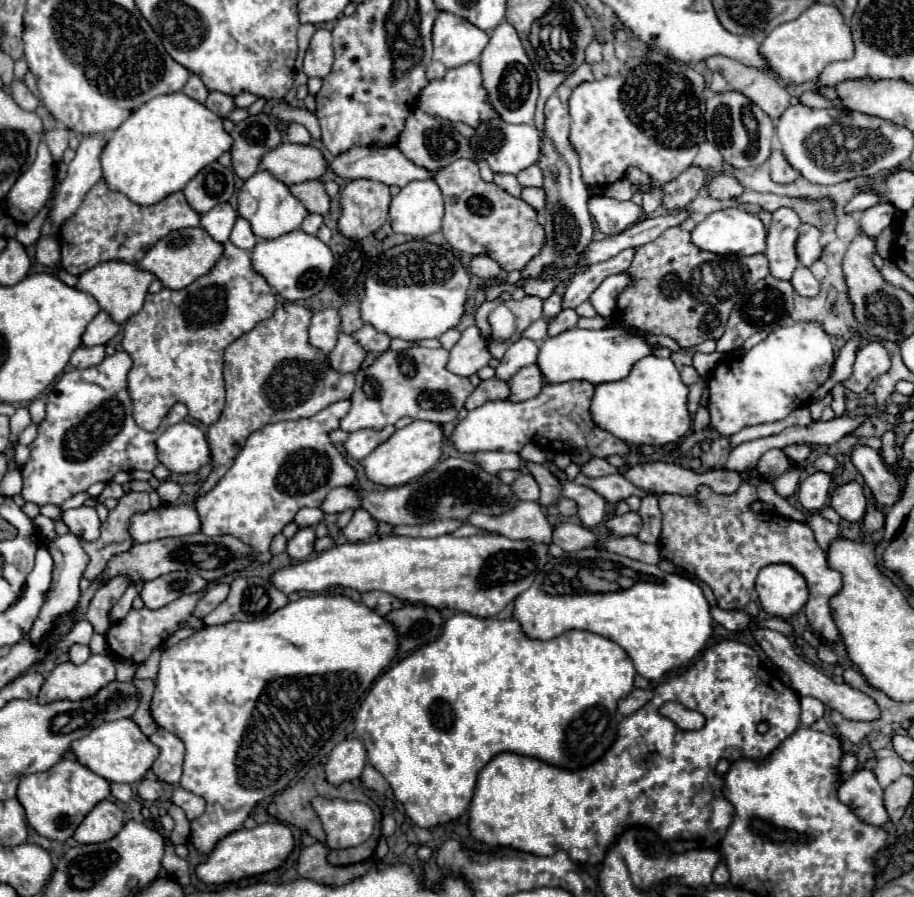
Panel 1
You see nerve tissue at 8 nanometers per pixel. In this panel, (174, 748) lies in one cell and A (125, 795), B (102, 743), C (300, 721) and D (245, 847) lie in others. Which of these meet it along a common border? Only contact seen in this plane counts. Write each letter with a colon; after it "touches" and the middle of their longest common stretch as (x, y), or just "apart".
A: apart
B: touches (158, 754)
C: touches (184, 749)
D: apart

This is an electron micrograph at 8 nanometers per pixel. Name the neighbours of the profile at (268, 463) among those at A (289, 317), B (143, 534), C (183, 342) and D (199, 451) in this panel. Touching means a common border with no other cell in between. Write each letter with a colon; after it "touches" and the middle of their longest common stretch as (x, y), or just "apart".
A: touches (259, 429)
B: touches (199, 518)
C: apart
D: apart

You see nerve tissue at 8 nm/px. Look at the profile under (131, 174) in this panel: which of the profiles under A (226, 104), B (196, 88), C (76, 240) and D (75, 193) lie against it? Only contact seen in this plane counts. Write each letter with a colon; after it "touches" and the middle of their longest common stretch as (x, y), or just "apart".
A: touches (213, 111)
B: touches (192, 97)
C: touches (134, 201)
D: touches (100, 157)

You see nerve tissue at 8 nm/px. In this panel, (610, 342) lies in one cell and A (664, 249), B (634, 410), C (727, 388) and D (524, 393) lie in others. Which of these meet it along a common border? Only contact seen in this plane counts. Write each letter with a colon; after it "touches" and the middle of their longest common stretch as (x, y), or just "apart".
A: touches (628, 327)
B: touches (627, 375)
C: apart
D: touches (542, 372)

